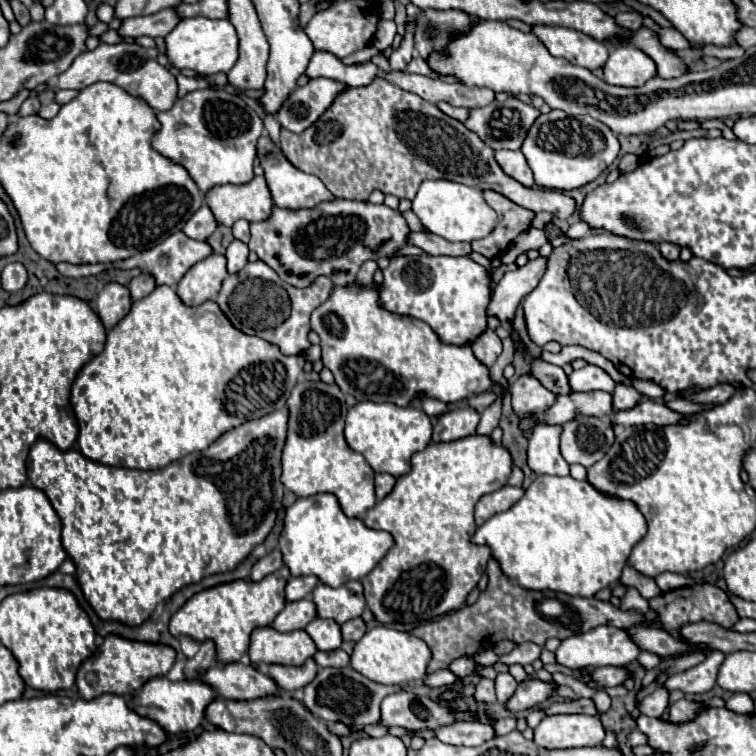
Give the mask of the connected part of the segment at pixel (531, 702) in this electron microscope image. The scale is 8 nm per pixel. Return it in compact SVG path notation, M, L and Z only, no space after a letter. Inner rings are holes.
M527 678L519 684L517 692L507 702L507 708L511 712L521 712L521 710L535 708L541 702L545 702L555 692L555 688L557 688L555 682L543 682L539 678Z

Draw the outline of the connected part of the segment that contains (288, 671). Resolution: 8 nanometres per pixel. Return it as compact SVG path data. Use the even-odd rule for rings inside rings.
M309 658L303 666L279 666L279 664L269 666L273 680L279 684L281 690L287 690L287 692L297 690L297 688L305 688L307 684L311 684L317 670L319 668L313 658Z

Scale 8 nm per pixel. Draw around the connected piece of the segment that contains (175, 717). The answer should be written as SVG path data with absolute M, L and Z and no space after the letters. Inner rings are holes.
M153 678L143 686L141 694L129 698L129 706L137 710L141 716L159 722L167 732L171 730L171 734L183 734L183 732L187 734L187 732L195 732L203 724L207 704L211 704L215 698L217 698L215 690L199 680L171 682L167 678Z

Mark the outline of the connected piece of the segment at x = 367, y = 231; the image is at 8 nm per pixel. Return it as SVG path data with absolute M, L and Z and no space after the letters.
M329 200L309 210L281 210L275 208L271 218L265 222L251 224L251 242L249 250L259 256L269 268L273 268L279 278L295 288L307 288L319 276L331 278L335 286L349 286L355 282L355 276L363 262L379 260L379 258L393 258L401 248L409 242L409 226L399 210L391 210L385 204L371 204L361 200Z

